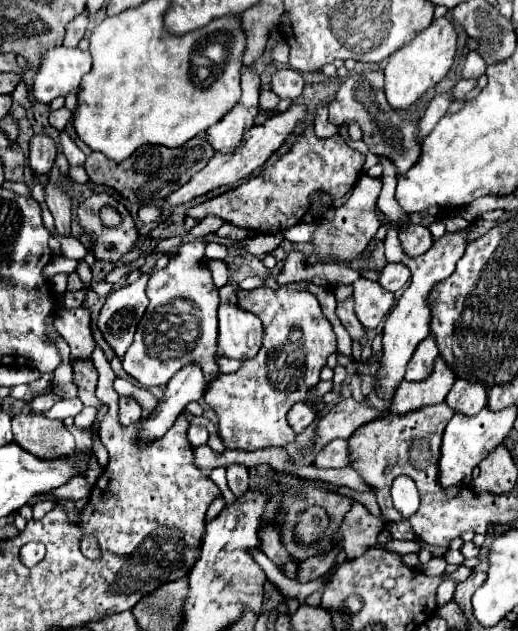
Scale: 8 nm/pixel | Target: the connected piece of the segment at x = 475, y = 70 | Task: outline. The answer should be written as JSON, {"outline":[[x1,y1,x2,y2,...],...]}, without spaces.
{"outline":[[469,52,463,66,463,78,479,78,481,74,485,74,485,70,487,70,485,60,477,52]]}

